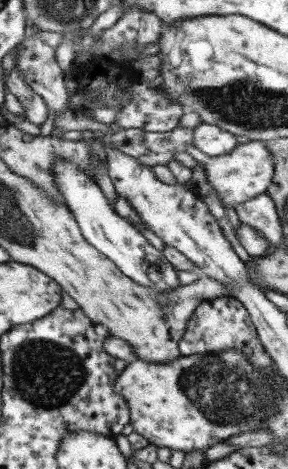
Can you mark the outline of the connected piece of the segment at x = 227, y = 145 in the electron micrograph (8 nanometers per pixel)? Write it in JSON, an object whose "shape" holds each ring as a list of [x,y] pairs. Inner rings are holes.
{"shape":[[[203,123],[194,131],[194,146],[210,156],[230,154],[238,144],[238,138],[220,126]]]}

